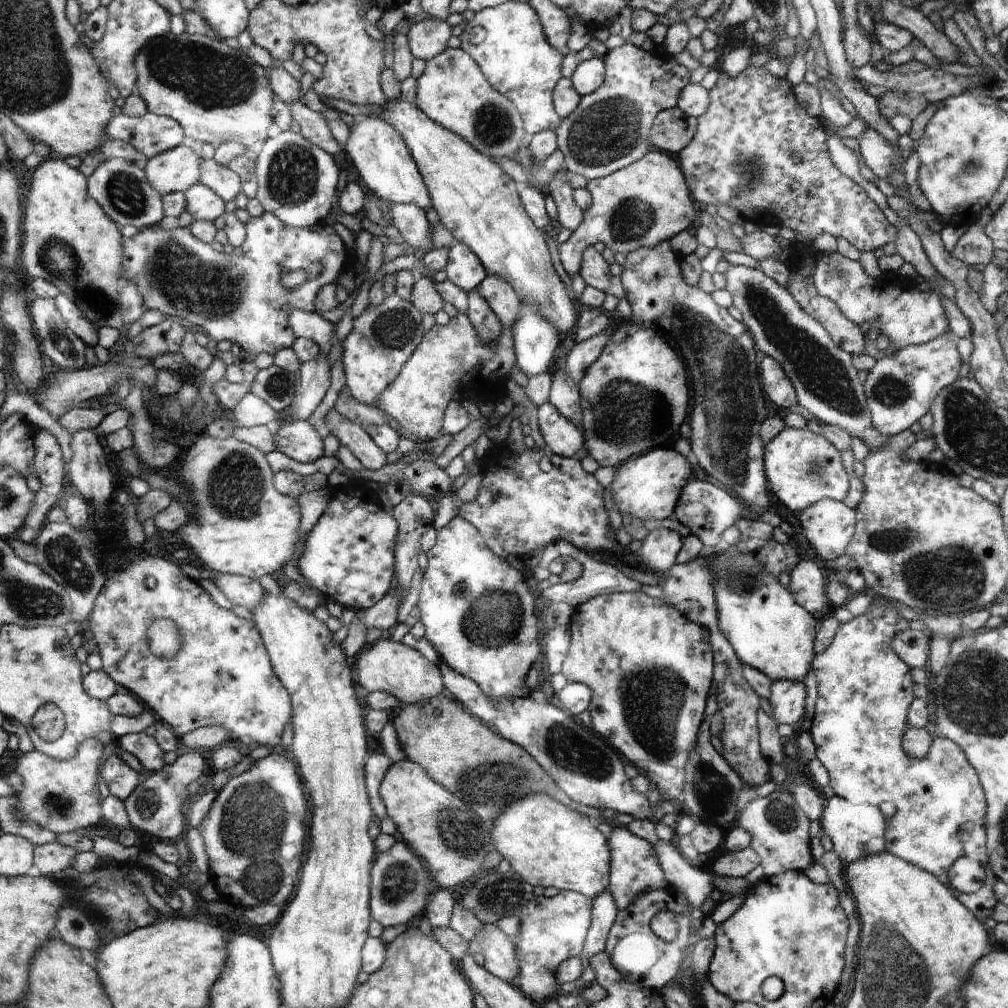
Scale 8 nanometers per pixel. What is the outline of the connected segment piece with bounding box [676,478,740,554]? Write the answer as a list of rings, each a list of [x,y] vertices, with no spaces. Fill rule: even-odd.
[[[694,478],[681,490],[676,516],[682,524],[690,528],[691,534],[696,535],[701,540],[704,546],[703,553],[708,554],[720,542],[720,534],[740,518],[738,504],[740,504],[740,500],[730,496],[726,490],[720,490],[714,484],[708,484],[707,481]]]

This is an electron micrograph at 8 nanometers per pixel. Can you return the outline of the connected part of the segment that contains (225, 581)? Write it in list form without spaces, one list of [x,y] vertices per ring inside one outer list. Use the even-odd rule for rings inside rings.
[[[232,573],[214,574],[215,584],[233,605],[244,606],[252,610],[263,599],[265,589],[258,579]]]

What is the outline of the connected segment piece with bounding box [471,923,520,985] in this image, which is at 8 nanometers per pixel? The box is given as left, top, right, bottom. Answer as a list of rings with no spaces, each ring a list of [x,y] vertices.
[[[484,925],[476,940],[472,940],[473,943],[477,946],[471,946],[471,949],[479,950],[484,956],[486,970],[507,983],[517,984],[520,967],[517,965],[516,946],[498,925]]]

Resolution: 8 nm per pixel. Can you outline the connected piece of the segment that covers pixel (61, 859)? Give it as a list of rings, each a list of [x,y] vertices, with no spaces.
[[[58,841],[38,845],[34,849],[33,864],[42,877],[50,877],[54,872],[70,868],[77,852]]]

